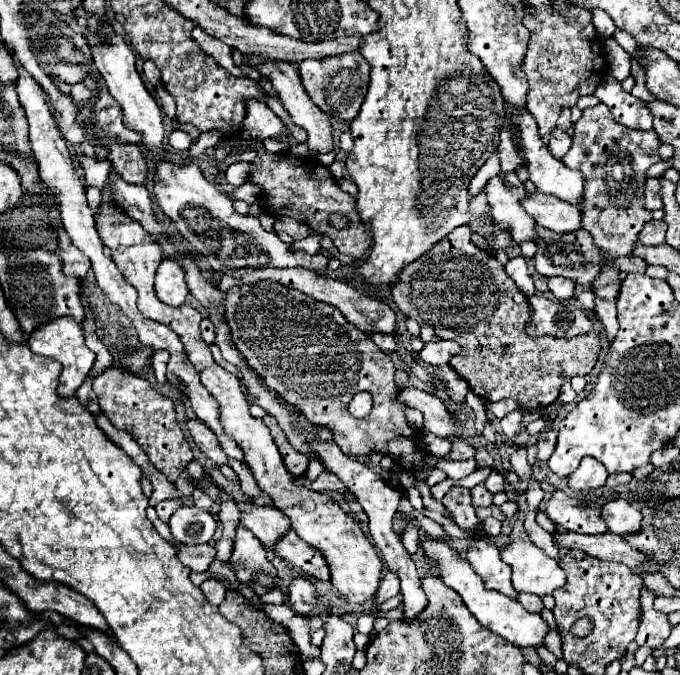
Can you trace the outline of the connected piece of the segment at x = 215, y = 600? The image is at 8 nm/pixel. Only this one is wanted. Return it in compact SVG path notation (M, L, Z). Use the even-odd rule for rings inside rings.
M204 581L204 583L200 585L200 589L202 589L204 597L206 597L212 605L220 605L220 603L224 601L224 597L226 597L226 587L224 587L222 583L218 583L218 581Z

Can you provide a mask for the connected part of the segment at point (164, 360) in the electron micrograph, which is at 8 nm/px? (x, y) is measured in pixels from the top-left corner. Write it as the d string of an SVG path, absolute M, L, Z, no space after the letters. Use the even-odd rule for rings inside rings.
M156 351L156 355L152 357L152 367L158 383L166 383L166 365L168 365L168 353Z

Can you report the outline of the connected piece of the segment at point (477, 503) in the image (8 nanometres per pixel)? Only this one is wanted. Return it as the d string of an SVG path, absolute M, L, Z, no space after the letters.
M480 483L472 489L472 503L474 507L490 507L492 505L492 493L488 493L488 489Z

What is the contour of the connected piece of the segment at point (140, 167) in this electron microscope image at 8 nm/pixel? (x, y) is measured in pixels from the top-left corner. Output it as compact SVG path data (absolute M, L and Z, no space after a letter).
M112 145L108 147L108 151L108 159L124 181L136 185L144 185L148 181L148 165L138 145Z

